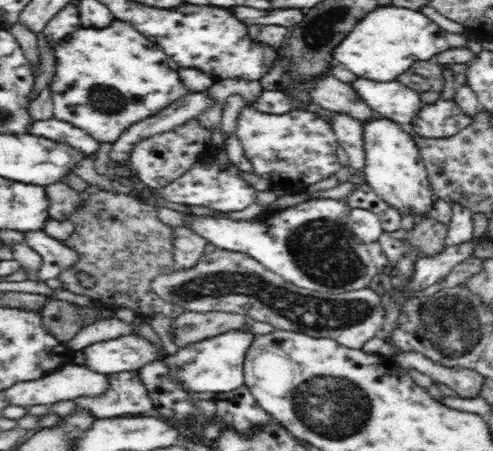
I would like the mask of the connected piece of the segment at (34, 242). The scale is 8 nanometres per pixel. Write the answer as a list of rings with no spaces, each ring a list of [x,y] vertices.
[[[42,229],[24,232],[23,234],[24,242],[21,244],[38,252],[43,260],[37,278],[44,280],[54,278],[63,270],[77,264],[79,259],[77,253],[66,247],[65,242],[45,234]]]

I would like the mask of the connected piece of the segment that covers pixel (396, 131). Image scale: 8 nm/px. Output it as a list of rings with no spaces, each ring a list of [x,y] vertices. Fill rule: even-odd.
[[[378,115],[372,121],[364,123],[363,128],[365,170],[361,176],[365,178],[365,183],[388,206],[402,215],[416,214],[417,219],[431,215],[436,196],[430,189],[420,150],[408,132],[408,127]]]

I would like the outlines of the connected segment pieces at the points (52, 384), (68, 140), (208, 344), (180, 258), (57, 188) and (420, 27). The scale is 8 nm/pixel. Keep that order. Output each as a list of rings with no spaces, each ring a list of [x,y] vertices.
[[[68,364],[40,380],[20,382],[7,388],[2,393],[8,399],[8,404],[16,406],[34,406],[34,404],[51,405],[60,400],[75,400],[84,396],[102,396],[108,390],[109,381],[106,375],[88,370],[83,365]]]
[[[54,117],[51,120],[32,122],[28,126],[28,133],[66,144],[86,155],[95,153],[100,147],[100,143],[90,137],[84,130]]]
[[[245,326],[226,331],[224,334],[194,342],[178,349],[176,354],[166,355],[163,360],[170,367],[173,378],[184,386],[184,391],[196,393],[225,393],[242,387],[244,383],[243,362],[246,350],[254,340],[254,334]]]
[[[186,226],[174,229],[174,268],[192,268],[204,255],[207,244],[206,238],[195,234]]]
[[[61,182],[44,187],[49,204],[49,218],[54,220],[69,220],[74,212],[82,208],[82,197],[78,191]]]
[[[380,5],[357,24],[342,44],[332,50],[332,60],[358,78],[376,82],[397,80],[414,62],[430,60],[450,48],[467,47],[468,38],[448,32],[420,11],[408,10],[400,5]]]

